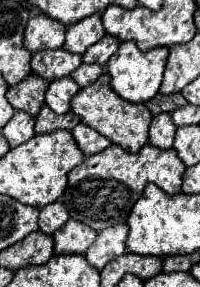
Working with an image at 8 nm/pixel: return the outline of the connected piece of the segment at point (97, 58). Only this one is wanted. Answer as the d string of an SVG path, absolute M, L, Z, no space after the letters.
M104 36L94 46L88 48L88 52L82 56L82 62L84 64L100 64L100 66L104 66L110 60L110 56L118 50L118 46L120 46L120 40L116 40L112 36Z

